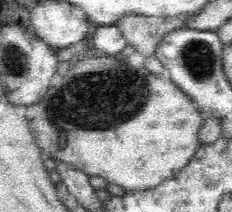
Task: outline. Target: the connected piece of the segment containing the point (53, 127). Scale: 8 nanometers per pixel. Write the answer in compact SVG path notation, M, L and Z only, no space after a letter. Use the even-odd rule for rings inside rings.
M112 55L69 62L69 70L61 82L22 113L42 156L81 171L87 177L99 176L127 192L157 186L183 168L196 152L196 130L204 119L191 99L166 75L154 75L145 67L135 70L125 62Z

